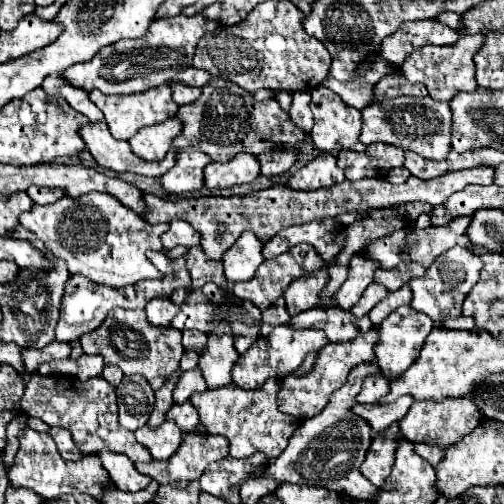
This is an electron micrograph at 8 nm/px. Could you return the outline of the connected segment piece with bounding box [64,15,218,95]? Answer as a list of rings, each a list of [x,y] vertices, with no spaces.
[[[176,15],[168,19],[154,19],[140,39],[124,39],[120,43],[114,43],[112,47],[104,47],[100,55],[96,55],[88,63],[76,63],[64,71],[64,77],[74,87],[84,87],[84,91],[102,91],[104,95],[132,95],[132,93],[144,93],[152,87],[158,87],[162,83],[168,83],[176,77],[176,73],[192,67],[194,49],[198,45],[198,39],[206,31],[214,31],[218,27],[216,21],[204,21],[202,15],[186,17]]]

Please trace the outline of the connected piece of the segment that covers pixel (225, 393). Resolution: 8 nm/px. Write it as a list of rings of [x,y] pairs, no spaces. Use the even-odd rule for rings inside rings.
[[[268,379],[256,391],[244,391],[236,387],[236,383],[230,383],[228,387],[196,393],[192,395],[190,401],[198,409],[200,421],[206,425],[208,433],[224,435],[228,439],[232,457],[244,459],[256,451],[262,451],[270,459],[276,459],[284,451],[290,435],[298,427],[298,421],[294,417],[278,411],[278,405],[276,405],[278,391],[280,391],[280,379]]]

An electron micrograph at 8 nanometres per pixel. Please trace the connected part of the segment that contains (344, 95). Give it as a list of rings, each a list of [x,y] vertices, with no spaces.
[[[328,77],[328,79],[324,79],[322,85],[328,87],[330,91],[334,91],[346,105],[350,105],[350,107],[354,107],[358,111],[362,111],[364,107],[374,103],[372,85],[366,83],[362,77],[352,79],[352,81],[344,81],[344,83]]]

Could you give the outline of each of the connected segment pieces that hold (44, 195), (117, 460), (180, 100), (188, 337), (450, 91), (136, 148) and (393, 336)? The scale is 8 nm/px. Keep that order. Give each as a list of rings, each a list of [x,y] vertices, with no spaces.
[[[30,187],[28,195],[32,197],[34,203],[44,205],[44,203],[54,203],[56,199],[62,199],[66,195],[66,191],[60,189],[42,189],[42,187]]]
[[[102,449],[98,457],[102,459],[102,467],[108,471],[110,479],[116,483],[120,491],[130,491],[130,493],[142,491],[150,483],[150,477],[134,471],[134,465],[126,455]]]
[[[180,81],[176,83],[170,83],[172,87],[172,93],[174,93],[174,101],[178,105],[186,105],[186,103],[194,103],[198,97],[200,97],[200,89],[198,87],[190,87],[190,85],[184,85]]]
[[[184,331],[182,334],[182,344],[186,349],[196,349],[200,351],[202,345],[206,345],[207,335],[205,333],[194,334],[191,331]]]
[[[476,33],[476,35],[462,35],[456,45],[444,45],[444,47],[424,45],[418,51],[414,51],[404,61],[404,65],[400,65],[400,71],[410,83],[424,83],[434,101],[450,101],[452,95],[460,91],[474,91],[478,87],[474,77],[476,67],[472,57],[482,47],[482,43],[484,43],[484,35]]]
[[[170,117],[164,123],[142,127],[132,139],[128,139],[132,151],[146,161],[160,161],[172,149],[174,137],[182,133],[182,121],[178,117]]]
[[[402,305],[398,307],[392,315],[388,315],[384,319],[384,323],[378,327],[380,331],[380,341],[376,343],[374,351],[376,351],[376,359],[378,365],[384,369],[388,379],[394,379],[396,375],[400,375],[402,371],[406,371],[418,357],[426,337],[430,335],[430,331],[434,329],[434,321],[428,319],[426,315],[420,315],[416,309],[412,309],[410,305]]]

